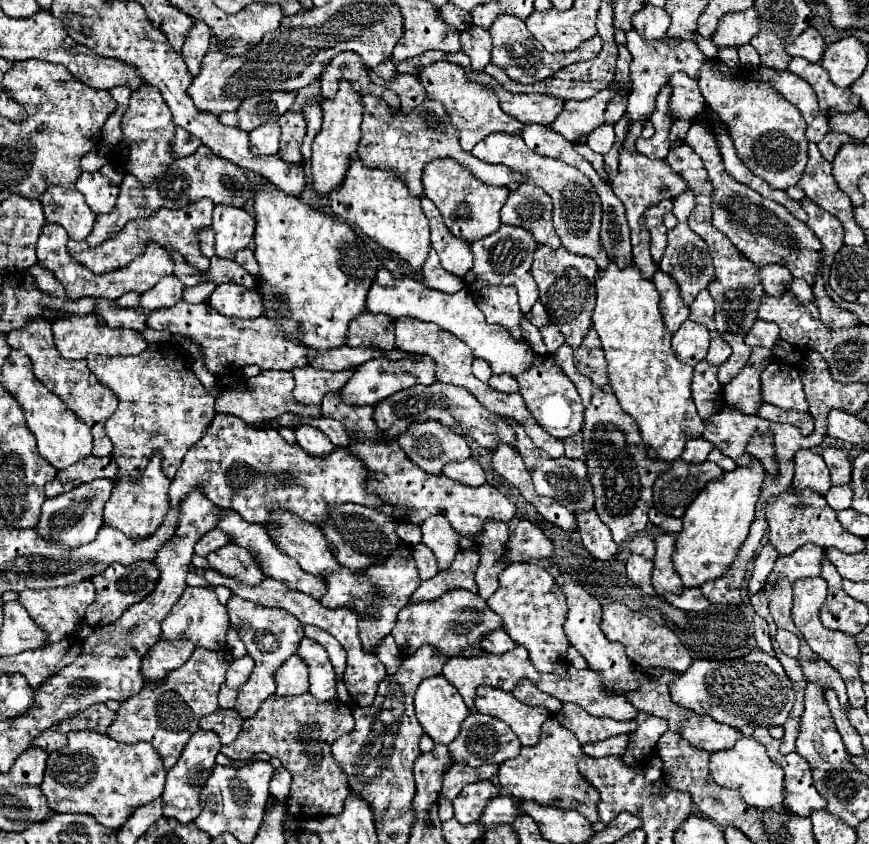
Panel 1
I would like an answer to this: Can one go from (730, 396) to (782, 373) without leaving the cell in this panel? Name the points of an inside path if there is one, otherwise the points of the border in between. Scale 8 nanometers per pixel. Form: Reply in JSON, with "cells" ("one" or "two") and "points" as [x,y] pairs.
{"cells":"two","points":[[764,402],[761,393],[760,376],[761,373],[763,373],[763,371],[772,362],[777,361]]}

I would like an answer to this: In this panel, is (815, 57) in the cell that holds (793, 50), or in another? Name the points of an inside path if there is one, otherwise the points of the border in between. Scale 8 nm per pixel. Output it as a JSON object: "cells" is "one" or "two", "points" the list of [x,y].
{"cells":"one","points":[[804,52]]}

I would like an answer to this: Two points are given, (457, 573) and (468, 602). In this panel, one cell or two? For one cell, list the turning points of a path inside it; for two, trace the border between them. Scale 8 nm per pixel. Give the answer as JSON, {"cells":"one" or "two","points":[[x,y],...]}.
{"cells":"two","points":[[408,604],[434,601],[453,589],[466,589],[471,593],[478,594]]}

